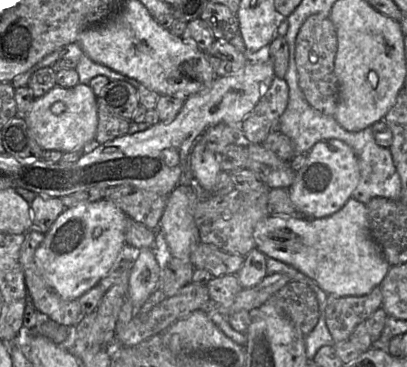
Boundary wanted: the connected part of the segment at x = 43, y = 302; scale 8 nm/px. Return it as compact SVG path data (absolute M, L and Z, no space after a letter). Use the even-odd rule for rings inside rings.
M30 229L25 234L20 250L20 264L24 274L27 294L35 308L51 320L65 326L76 326L82 316L78 300L64 300L58 296L41 276L35 263L36 249L45 234Z

